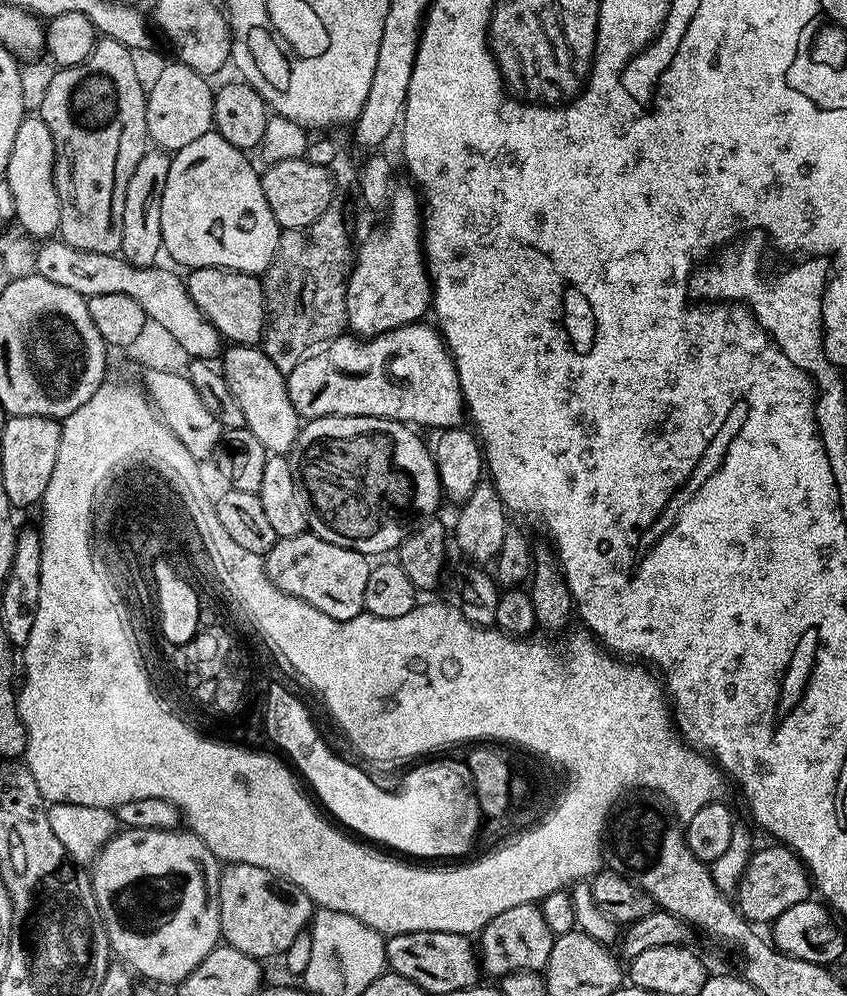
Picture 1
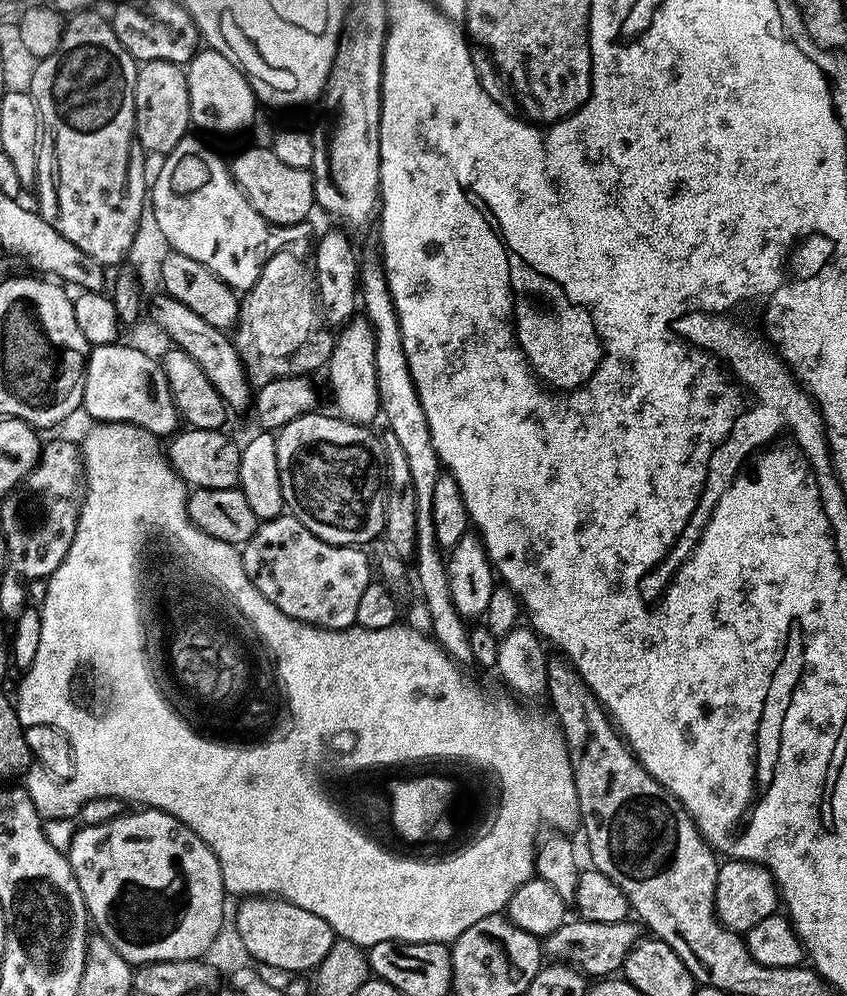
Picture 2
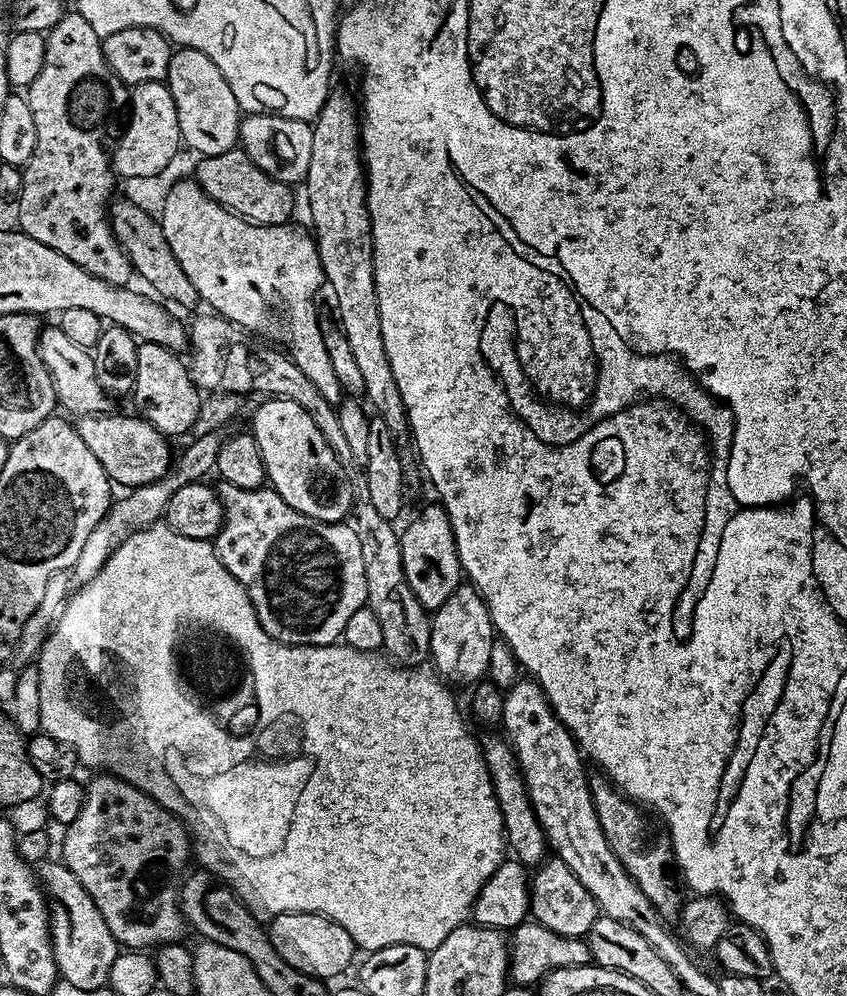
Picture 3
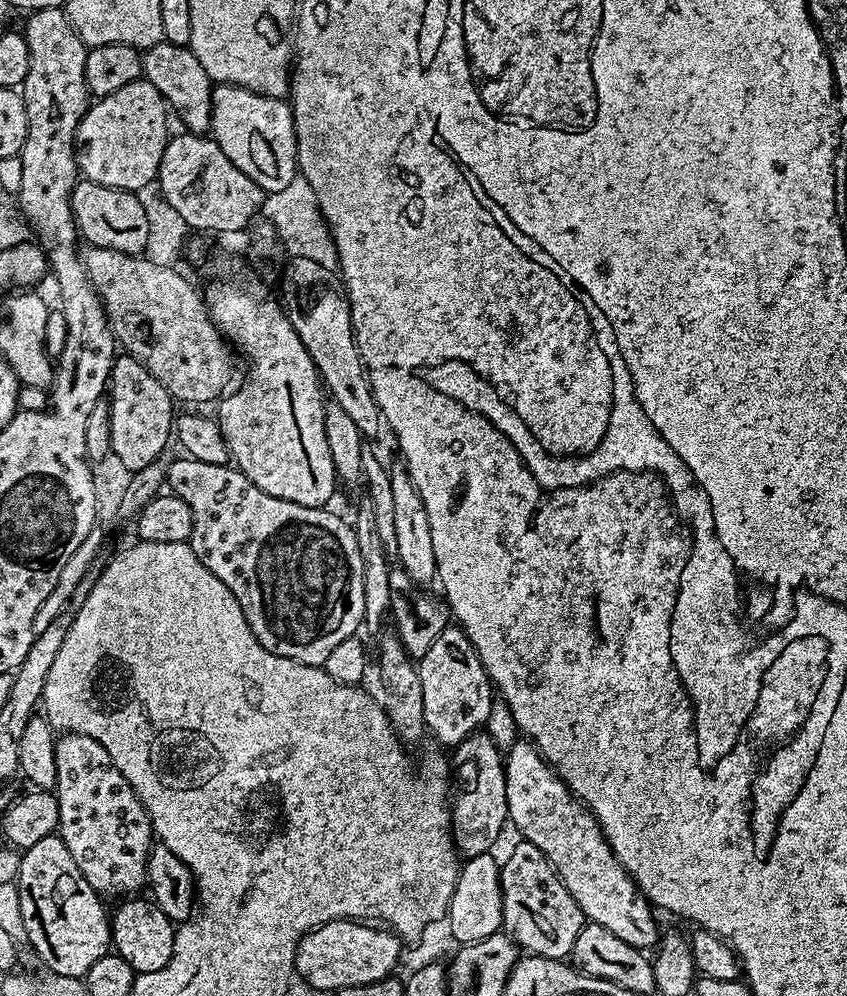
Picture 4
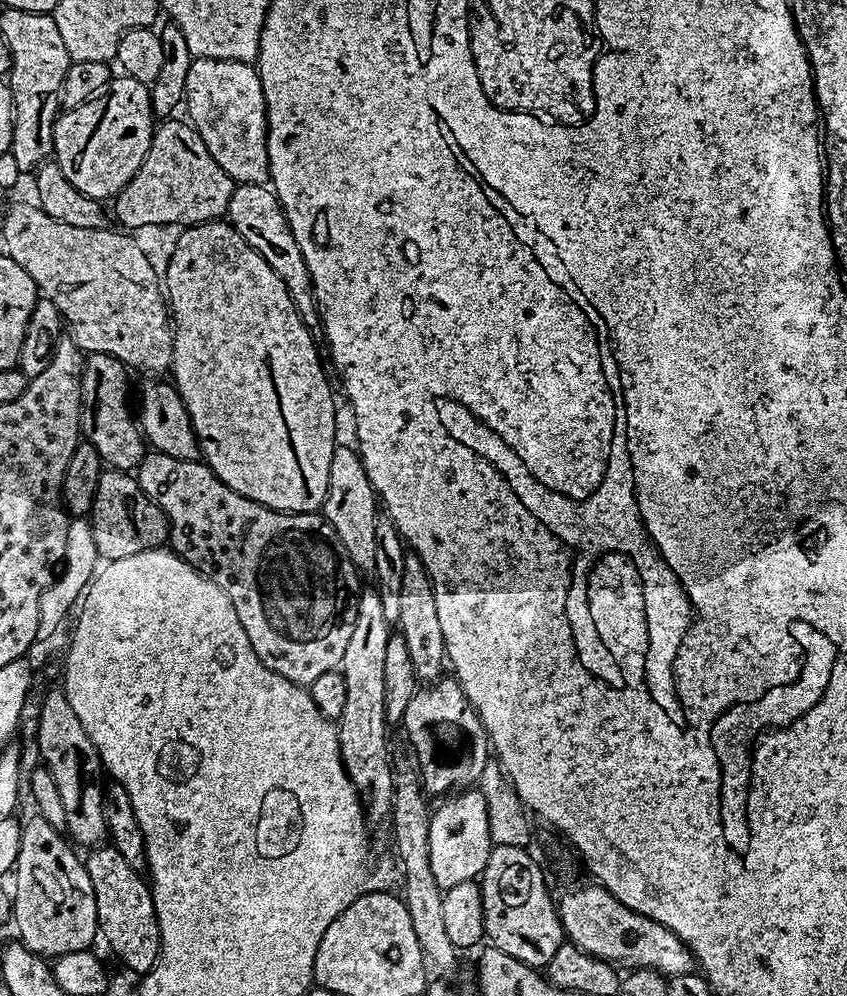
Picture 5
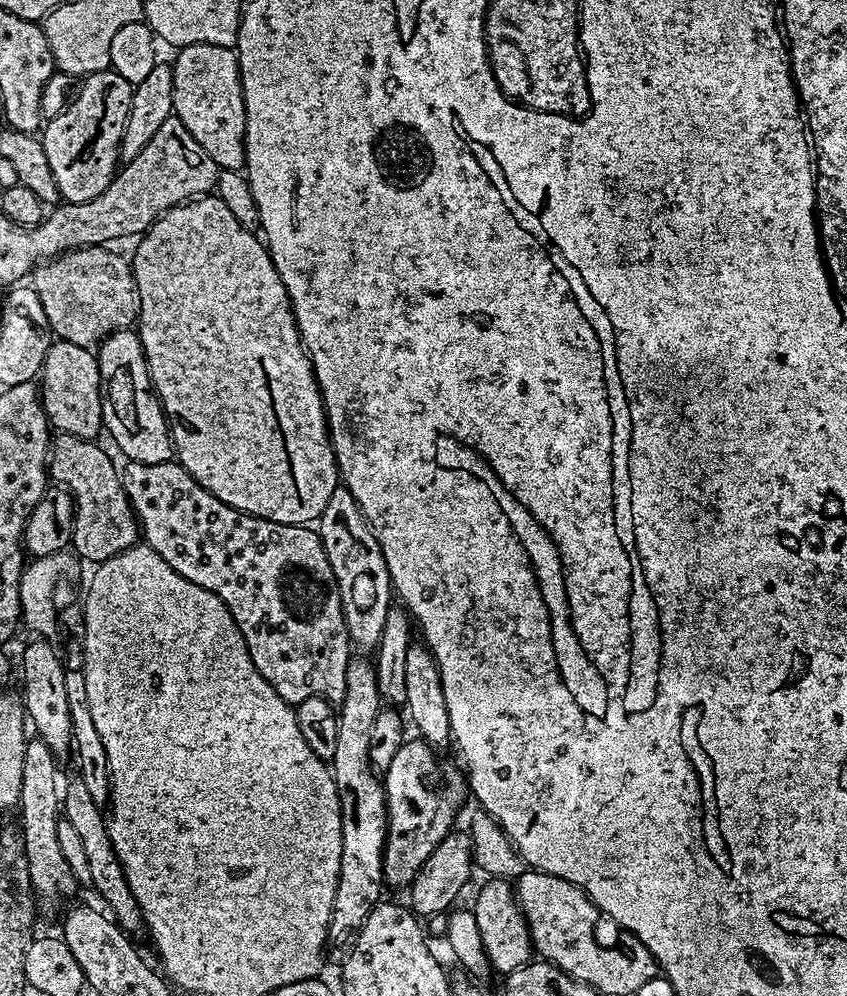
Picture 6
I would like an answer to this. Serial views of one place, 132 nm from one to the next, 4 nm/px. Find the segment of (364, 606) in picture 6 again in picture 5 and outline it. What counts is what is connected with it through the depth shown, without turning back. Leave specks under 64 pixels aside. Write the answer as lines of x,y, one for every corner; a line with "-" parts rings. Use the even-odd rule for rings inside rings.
344,442
337,443
330,458
330,478
322,515
330,522
330,526
334,526
346,554
352,559
352,565
361,573
371,573
374,566
374,526
378,519
378,497
360,460
359,451
355,447
347,448

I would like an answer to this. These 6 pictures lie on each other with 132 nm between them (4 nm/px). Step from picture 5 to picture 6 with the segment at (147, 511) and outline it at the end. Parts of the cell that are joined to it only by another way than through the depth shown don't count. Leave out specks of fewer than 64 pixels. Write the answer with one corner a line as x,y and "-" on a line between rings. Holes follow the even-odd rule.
67,434
57,435
50,449
50,476
53,481
61,480
59,483
72,495
75,520
70,548
81,561
89,560
92,566
99,566
141,539
136,511
120,481
118,464
116,468
115,462
96,442

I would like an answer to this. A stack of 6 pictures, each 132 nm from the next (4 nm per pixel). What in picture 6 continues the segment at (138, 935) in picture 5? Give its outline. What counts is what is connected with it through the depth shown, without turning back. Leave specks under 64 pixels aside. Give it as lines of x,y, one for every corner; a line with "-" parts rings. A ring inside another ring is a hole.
76,778
62,796
62,816
74,826
82,841
82,847
86,849
86,858
90,858
91,887
109,904
110,915
125,932
136,934
139,928
145,927
144,916
140,912
138,902
130,890
130,882
126,882
126,874
122,870
122,862
118,854
114,854
114,842
110,842
108,825
105,813
101,805
95,804
90,798
90,790
86,790
84,781

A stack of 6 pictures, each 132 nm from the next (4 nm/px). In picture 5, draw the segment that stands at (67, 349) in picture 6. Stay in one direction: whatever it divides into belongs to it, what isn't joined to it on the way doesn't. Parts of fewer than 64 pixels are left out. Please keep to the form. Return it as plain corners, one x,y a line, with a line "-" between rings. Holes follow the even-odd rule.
92,354
87,357
81,373
81,393
84,409
81,411
81,431
97,448
103,463
109,469
131,473
139,468
146,455
146,441
135,415
130,416
126,406
128,370
114,356

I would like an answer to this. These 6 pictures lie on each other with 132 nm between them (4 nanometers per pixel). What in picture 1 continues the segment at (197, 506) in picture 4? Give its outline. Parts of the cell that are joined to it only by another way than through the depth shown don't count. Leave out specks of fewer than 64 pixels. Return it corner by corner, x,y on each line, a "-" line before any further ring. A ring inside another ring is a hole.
304,531
297,536
281,536
276,544
263,557
264,572
286,594
294,598
302,598
317,612
326,614
329,620
355,620
364,612
364,599
366,598
366,578
370,578
372,564
369,557
363,556
342,546
334,546
334,542
326,542
322,538
313,536
311,531

